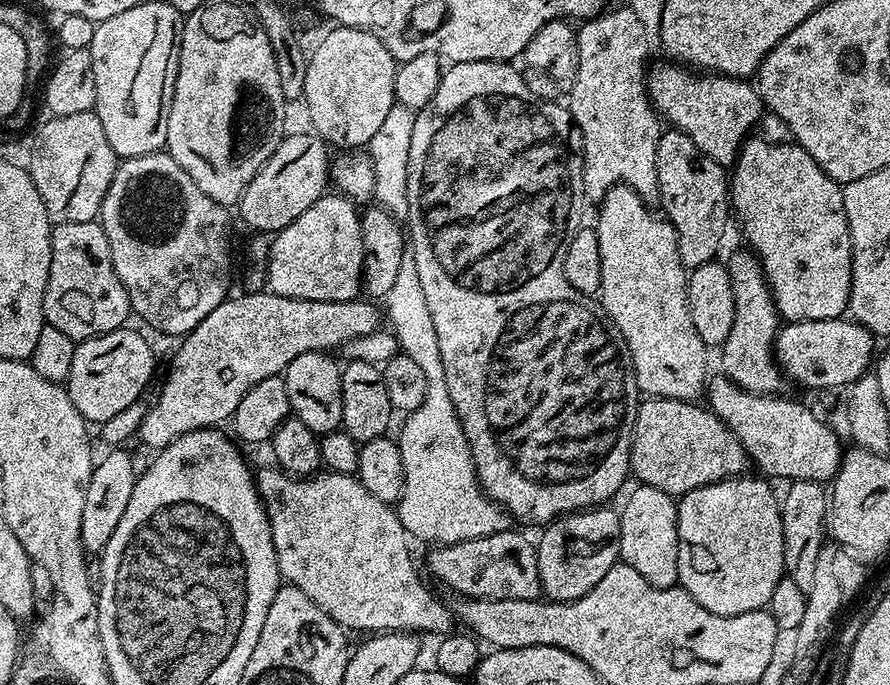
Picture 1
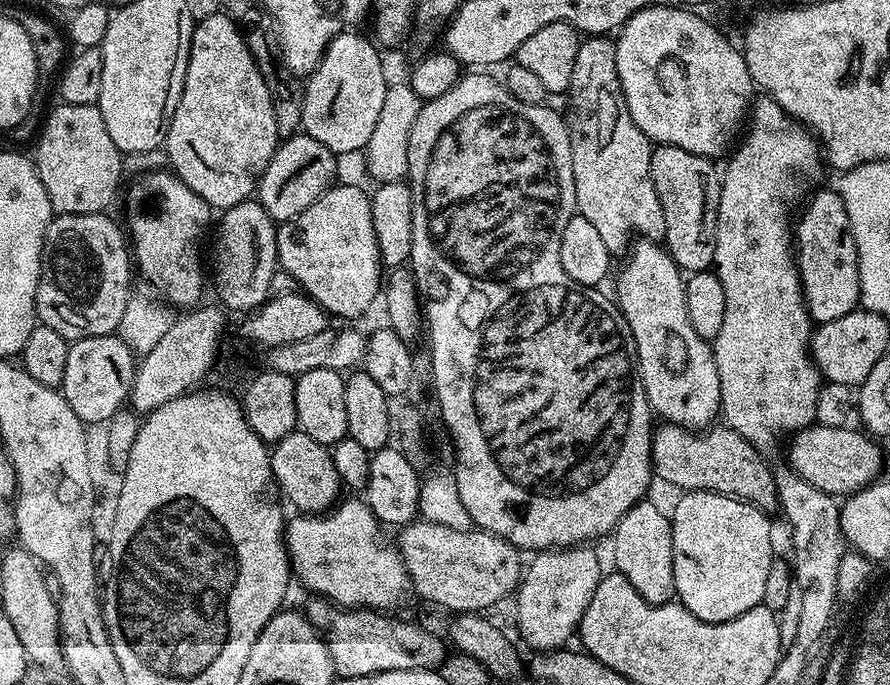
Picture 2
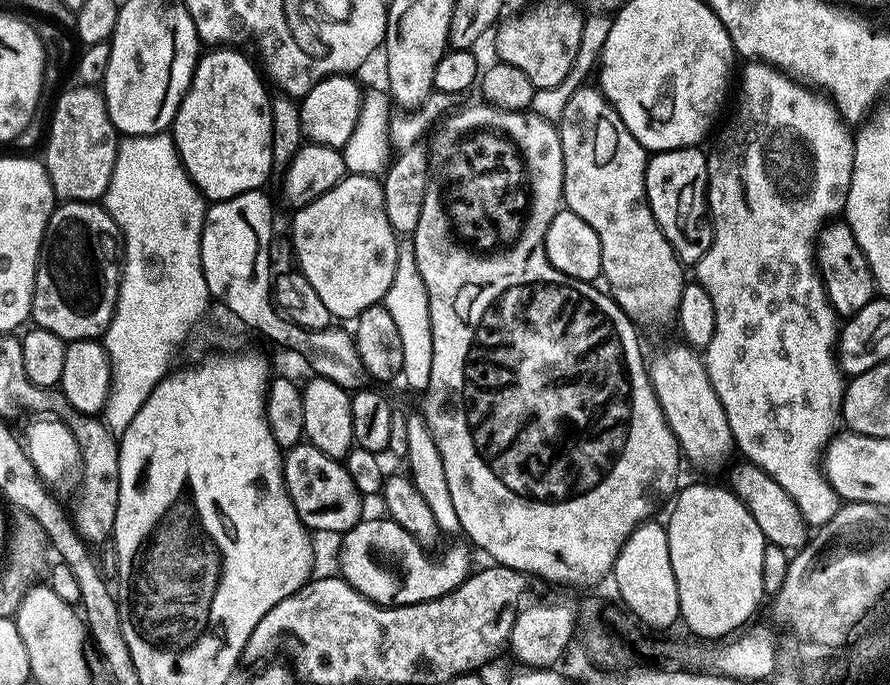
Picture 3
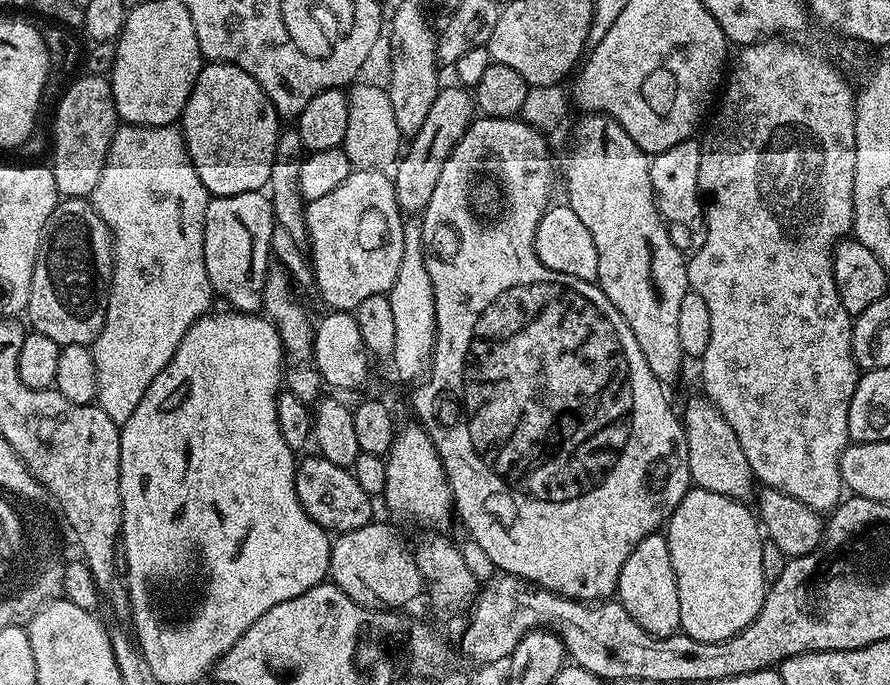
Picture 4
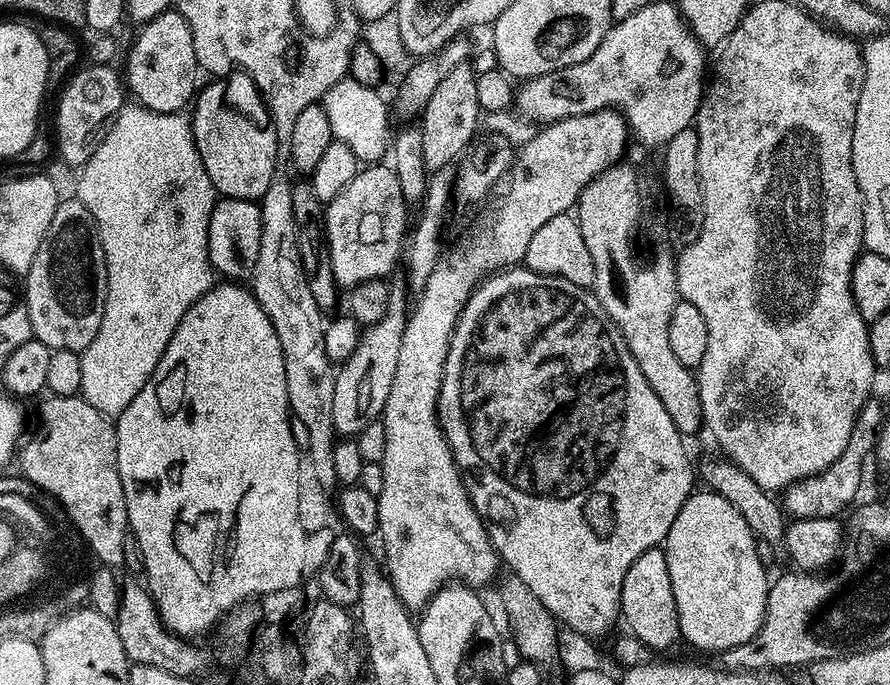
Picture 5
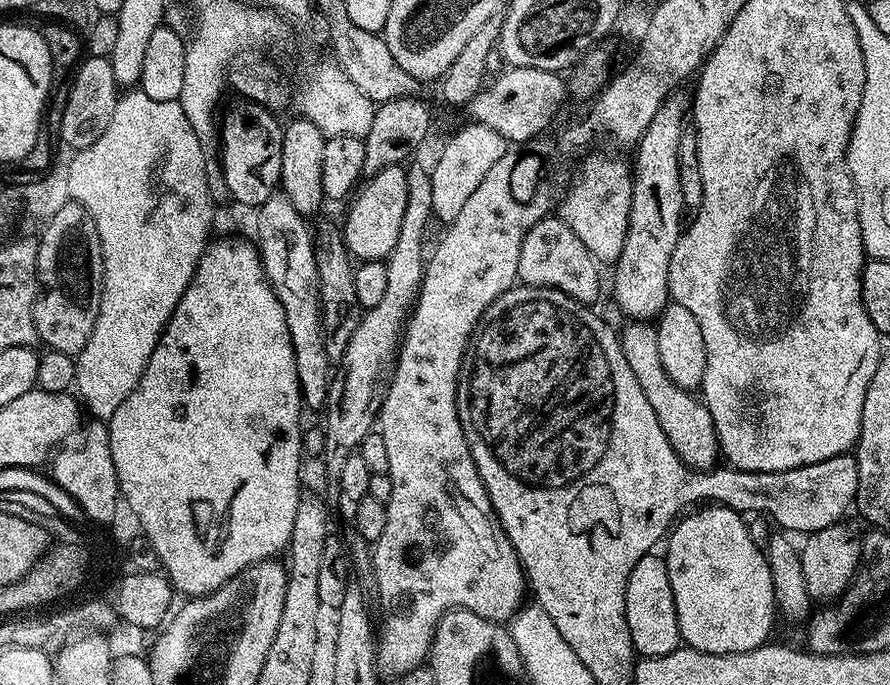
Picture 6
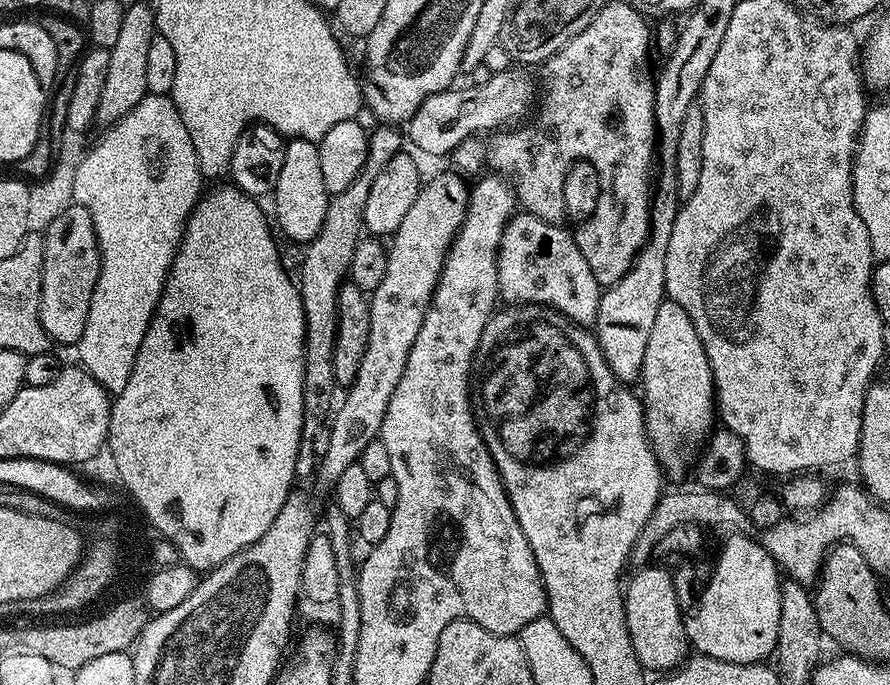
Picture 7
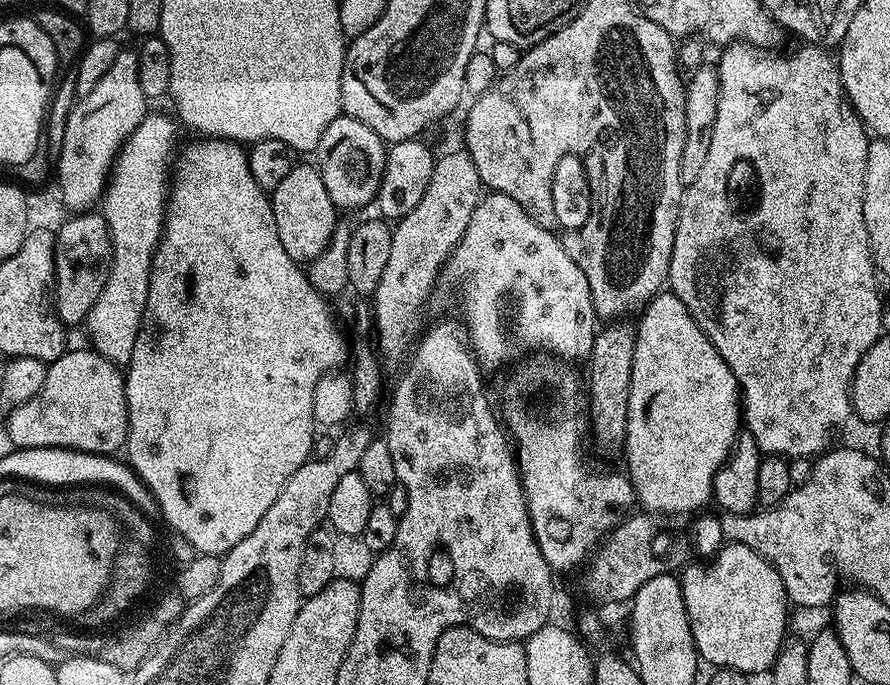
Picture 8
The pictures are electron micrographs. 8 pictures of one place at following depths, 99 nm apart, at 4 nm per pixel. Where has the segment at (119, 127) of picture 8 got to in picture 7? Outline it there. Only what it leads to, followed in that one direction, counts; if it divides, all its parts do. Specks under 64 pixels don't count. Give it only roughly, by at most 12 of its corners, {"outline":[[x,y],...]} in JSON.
{"outline":[[151,3],[128,4],[94,117],[118,123],[144,96],[157,36]]}

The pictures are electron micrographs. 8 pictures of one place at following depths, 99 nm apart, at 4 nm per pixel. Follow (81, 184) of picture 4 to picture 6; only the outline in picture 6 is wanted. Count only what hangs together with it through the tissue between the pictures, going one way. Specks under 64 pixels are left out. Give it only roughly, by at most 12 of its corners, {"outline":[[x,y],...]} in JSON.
{"outline":[[106,56],[81,59],[60,108],[58,140],[94,146],[118,99]]}

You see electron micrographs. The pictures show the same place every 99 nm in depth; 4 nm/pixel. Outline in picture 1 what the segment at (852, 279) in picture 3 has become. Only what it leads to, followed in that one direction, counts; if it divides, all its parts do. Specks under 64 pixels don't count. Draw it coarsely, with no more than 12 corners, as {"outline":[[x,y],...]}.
{"outline":[[745,140],[730,208],[785,321],[852,289],[841,185],[795,142]]}

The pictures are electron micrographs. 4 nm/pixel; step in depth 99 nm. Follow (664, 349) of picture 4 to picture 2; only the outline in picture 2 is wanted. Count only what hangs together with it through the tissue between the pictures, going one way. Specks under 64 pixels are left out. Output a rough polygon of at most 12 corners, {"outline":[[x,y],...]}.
{"outline":[[581,39],[566,99],[578,215],[610,254],[659,241],[654,145],[616,46]]}

